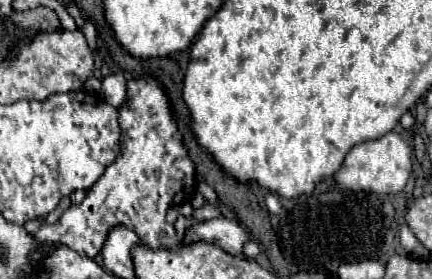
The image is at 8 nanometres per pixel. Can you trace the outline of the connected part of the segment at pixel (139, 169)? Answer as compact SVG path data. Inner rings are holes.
M153 78L153 88L149 86L149 92L139 92L139 86L135 86L135 94L127 96L125 104L119 108L119 126L121 154L97 184L87 190L85 200L79 206L65 210L55 224L43 224L39 228L35 238L41 244L67 244L69 248L95 258L101 252L109 230L119 224L133 230L151 250L171 250L181 244L175 228L165 222L165 212L171 202L191 202L197 190L195 164L185 148L167 90L157 78Z

